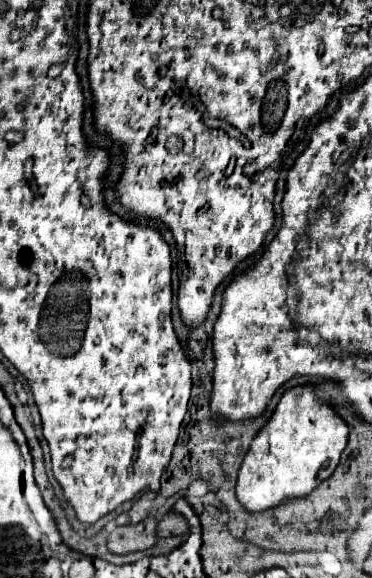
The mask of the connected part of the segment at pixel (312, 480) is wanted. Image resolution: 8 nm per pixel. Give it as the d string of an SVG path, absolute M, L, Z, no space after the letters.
M304 384L284 390L260 438L252 440L244 456L236 484L240 504L250 512L262 512L286 498L310 494L322 480L332 476L348 444L348 434L348 422L336 414L330 402L318 398L316 386Z

